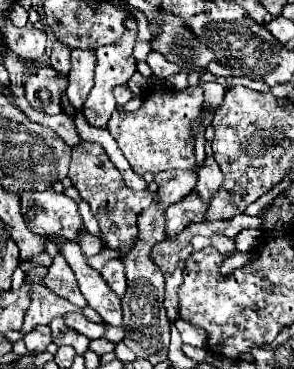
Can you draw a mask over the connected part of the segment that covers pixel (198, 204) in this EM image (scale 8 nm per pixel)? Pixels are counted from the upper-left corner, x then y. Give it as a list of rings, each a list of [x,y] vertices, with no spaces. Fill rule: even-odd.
[[[191,191],[183,201],[171,205],[171,209],[167,209],[167,237],[179,235],[189,223],[205,221],[207,207],[209,203],[203,203],[195,191]]]

